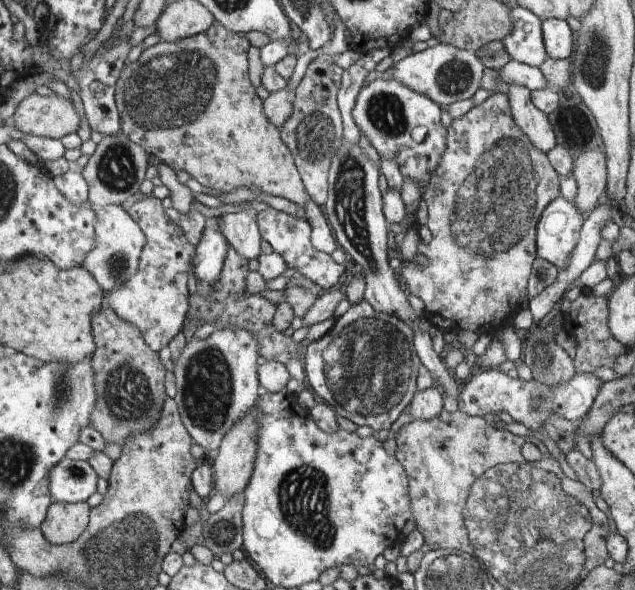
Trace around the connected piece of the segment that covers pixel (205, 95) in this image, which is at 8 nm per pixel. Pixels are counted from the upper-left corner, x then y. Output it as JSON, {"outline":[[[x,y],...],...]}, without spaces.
{"outline":[[[215,21],[208,31],[197,36],[192,36],[185,40],[176,40],[174,43],[159,42],[144,50],[137,61],[122,70],[117,81],[115,103],[118,109],[120,109],[120,114],[123,116],[120,119],[121,130],[134,143],[144,147],[148,156],[156,156],[175,172],[179,169],[184,169],[200,185],[217,189],[219,192],[222,191],[222,193],[230,192],[237,187],[252,187],[252,185],[256,185],[256,187],[260,187],[264,194],[285,197],[288,201],[292,201],[292,203],[296,203],[296,205],[304,208],[311,197],[306,193],[304,182],[302,181],[300,171],[297,169],[293,154],[286,147],[284,139],[280,139],[278,127],[263,112],[263,99],[256,94],[255,87],[252,86],[250,77],[248,77],[248,49],[250,49],[250,46],[252,45],[245,34],[232,33]]]}

